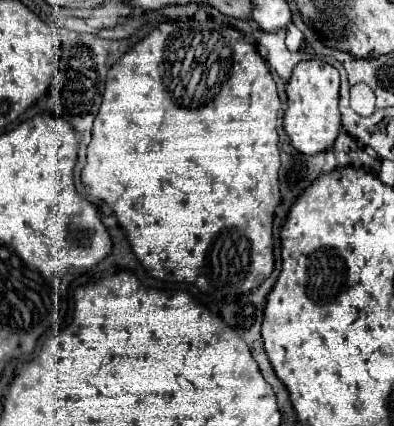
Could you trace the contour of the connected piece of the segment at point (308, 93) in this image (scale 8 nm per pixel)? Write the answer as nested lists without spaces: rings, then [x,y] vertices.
[[[305,60],[295,66],[293,76],[287,82],[287,112],[283,116],[283,126],[293,148],[301,154],[315,156],[319,152],[327,152],[335,144],[341,128],[339,72],[331,64]]]

